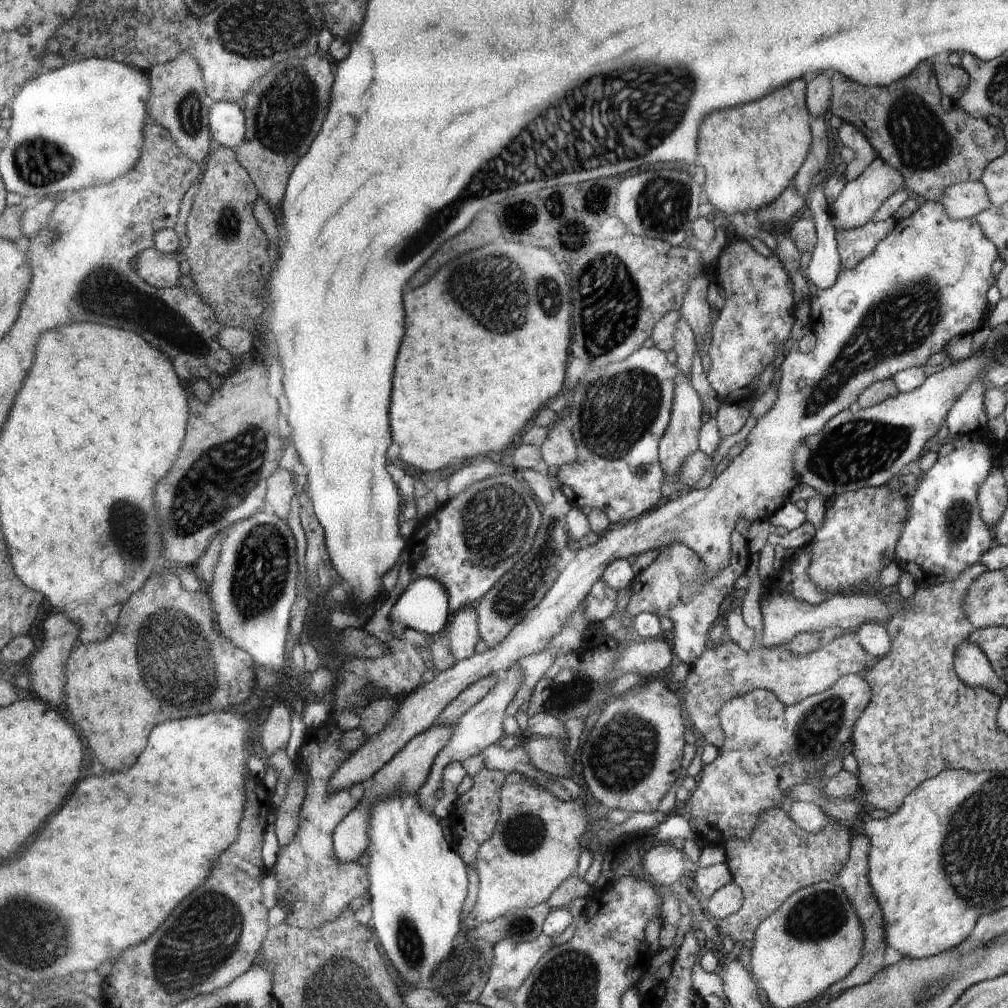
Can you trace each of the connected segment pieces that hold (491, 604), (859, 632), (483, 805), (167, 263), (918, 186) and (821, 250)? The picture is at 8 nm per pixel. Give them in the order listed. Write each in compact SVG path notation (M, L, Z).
M559 487L555 489L554 496L555 500L549 506L544 506L543 524L535 537L533 548L487 592L487 596L476 603L480 638L483 638L489 649L499 646L522 619L539 606L560 576L559 570L555 568L555 562L557 556L561 556L559 552L565 552L569 548L567 515L575 506L569 502L569 498Z
M863 622L853 630L853 638L871 660L879 660L890 652L890 639L885 624Z
M484 767L474 777L473 788L458 798L456 808L449 818L449 827L455 848L466 864L474 871L477 870L479 849L493 836L497 828L500 819L501 793L507 775L508 773L504 771Z
M155 247L148 248L134 261L139 273L151 286L158 289L181 287L179 263L182 255L179 252L165 253Z
M930 60L919 62L907 76L880 87L863 86L831 72L828 114L854 126L867 139L876 156L899 172L904 188L919 194L926 201L937 203L947 186L957 182L980 182L985 166L1005 153L1007 141L1001 129L987 124L985 119L973 118L956 105L950 111L941 108L935 68Z
M819 182L807 196L806 208L811 212L811 218L816 232L815 248L811 251L805 276L815 289L828 289L835 284L841 266L835 242L835 232L829 222L828 204L823 194L823 182Z

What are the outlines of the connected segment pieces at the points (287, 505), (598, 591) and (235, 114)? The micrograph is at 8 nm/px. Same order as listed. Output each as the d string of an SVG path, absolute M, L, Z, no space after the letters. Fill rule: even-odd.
M279 468L268 480L267 508L283 520L287 520L293 506L291 502L295 494L299 495L300 491L301 489L295 484L294 474L285 468Z
M603 579L597 581L586 598L583 617L591 623L603 622L609 616L615 617L617 596L619 592L611 588L607 582L603 582Z
M229 101L216 102L211 108L211 132L218 146L243 146L247 132L244 110Z

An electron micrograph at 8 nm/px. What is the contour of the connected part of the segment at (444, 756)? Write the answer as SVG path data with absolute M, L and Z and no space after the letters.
M516 665L511 668L509 672L506 672L506 677L503 681L495 685L495 688L493 688L479 704L473 706L452 728L451 734L453 734L453 736L451 736L451 740L449 740L447 746L437 754L429 778L427 778L425 786L419 790L419 802L421 802L421 806L423 806L425 810L433 810L435 808L437 803L435 796L437 796L437 792L443 788L443 775L449 764L453 762L463 762L463 760L467 760L467 758L471 758L471 756L482 754L489 746L497 744L499 740L506 736L505 730L503 729L503 722L505 722L505 717L507 716L505 715L505 710L511 706L511 702L513 702L515 694L519 692L521 684L523 684L523 670Z

